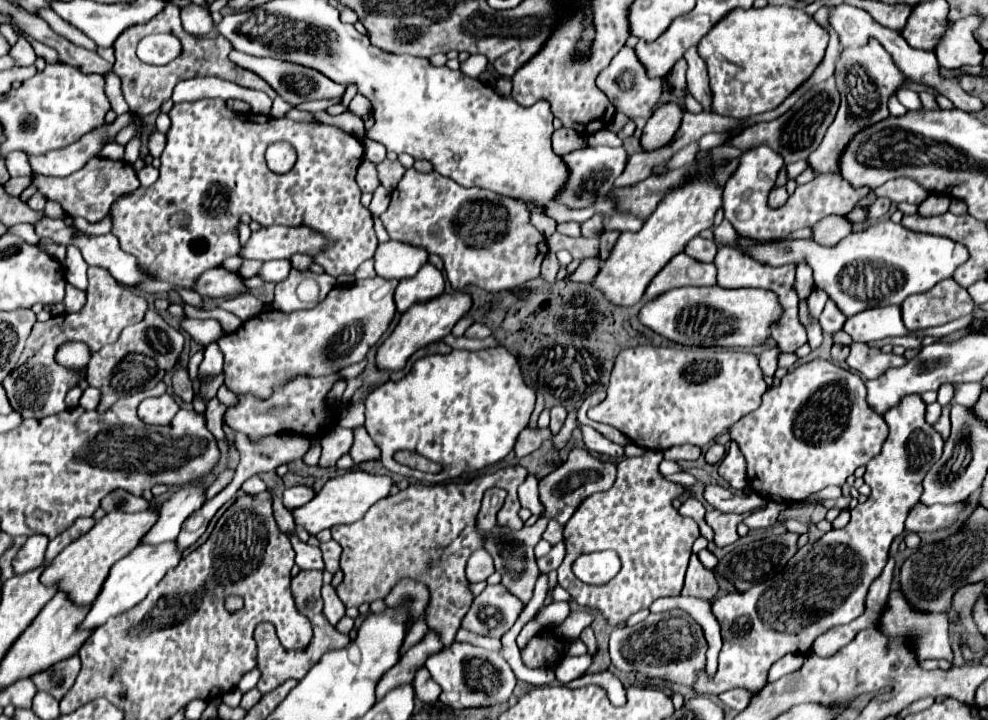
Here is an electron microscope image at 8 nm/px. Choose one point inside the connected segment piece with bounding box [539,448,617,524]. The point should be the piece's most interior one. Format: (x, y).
(561, 491)

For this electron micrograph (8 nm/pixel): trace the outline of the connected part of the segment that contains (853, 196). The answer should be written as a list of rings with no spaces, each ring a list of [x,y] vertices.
[[[767,146],[753,148],[739,158],[739,168],[723,188],[725,218],[735,226],[739,234],[755,240],[785,238],[795,230],[811,228],[815,222],[819,222],[831,212],[851,212],[857,206],[857,202],[871,192],[865,186],[855,190],[845,178],[841,178],[841,174],[819,174],[815,180],[797,186],[783,206],[771,208],[767,204],[767,198],[771,188],[775,186],[775,178],[781,166],[783,166],[783,158],[777,152],[769,150]]]

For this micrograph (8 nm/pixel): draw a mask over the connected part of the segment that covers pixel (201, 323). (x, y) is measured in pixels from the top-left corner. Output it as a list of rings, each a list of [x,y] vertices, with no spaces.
[[[187,318],[181,322],[181,328],[187,330],[191,334],[191,338],[199,344],[199,346],[209,346],[211,342],[217,342],[225,332],[219,320],[193,320]]]

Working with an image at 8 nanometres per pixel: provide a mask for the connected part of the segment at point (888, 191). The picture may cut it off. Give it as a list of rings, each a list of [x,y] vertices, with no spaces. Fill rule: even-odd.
[[[897,178],[891,182],[885,182],[883,186],[873,190],[875,196],[887,196],[895,204],[899,202],[911,202],[911,204],[921,204],[925,198],[929,198],[929,192],[923,190],[915,180],[909,178]]]

